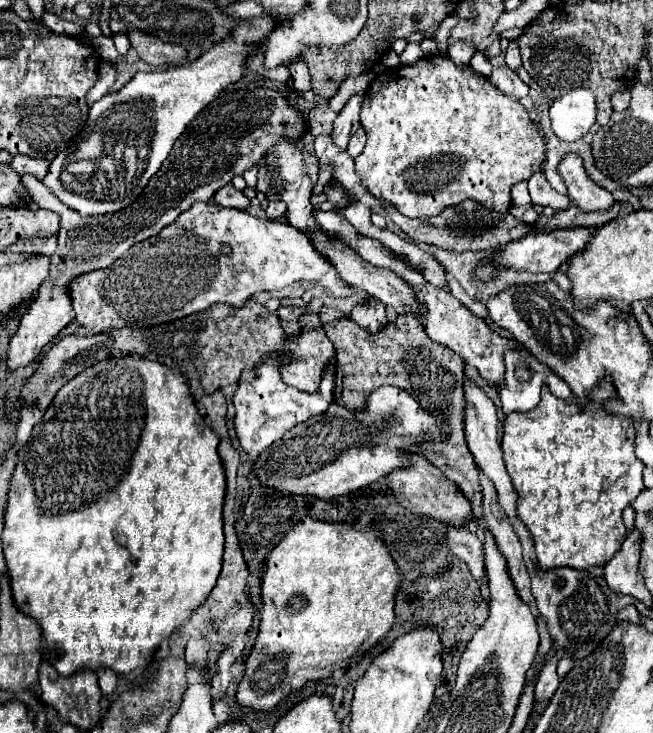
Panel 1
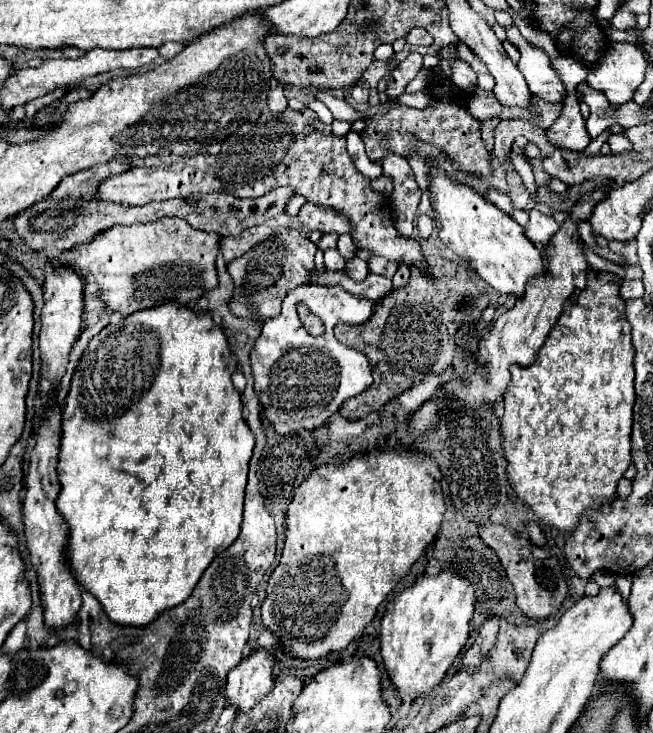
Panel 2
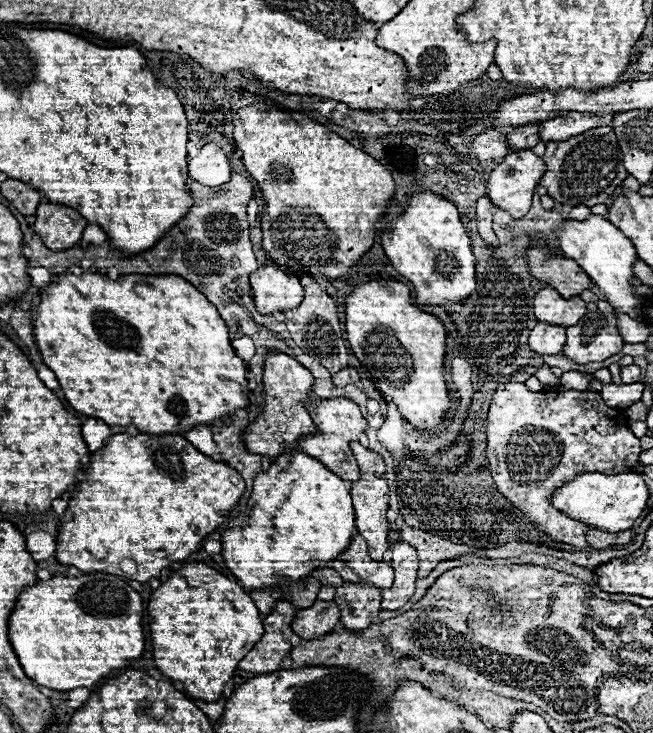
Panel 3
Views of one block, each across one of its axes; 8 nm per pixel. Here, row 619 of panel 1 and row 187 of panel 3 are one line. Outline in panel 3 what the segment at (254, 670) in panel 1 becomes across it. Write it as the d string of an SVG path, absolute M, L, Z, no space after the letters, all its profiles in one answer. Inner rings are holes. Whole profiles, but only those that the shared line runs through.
M244 96L232 100L234 114L234 140L242 150L246 170L256 178L264 194L262 208L262 248L270 260L280 268L296 274L324 276L336 280L346 276L348 270L372 248L376 238L376 222L382 218L388 202L394 198L394 180L388 170L366 152L354 148L326 126L306 118L300 112L290 112L278 104L254 102Z

